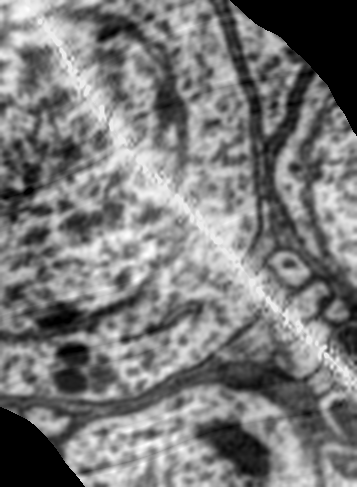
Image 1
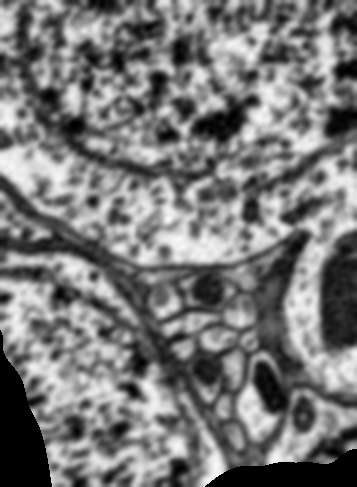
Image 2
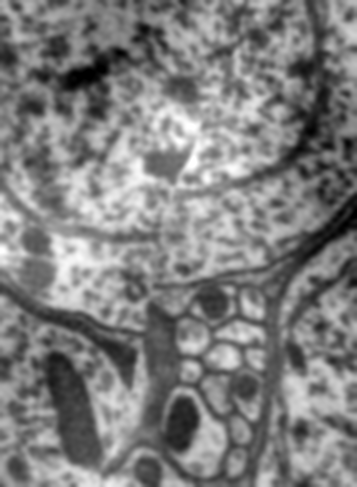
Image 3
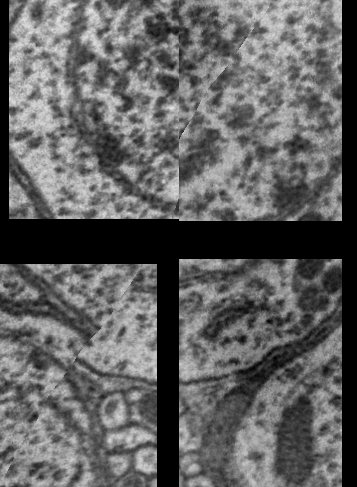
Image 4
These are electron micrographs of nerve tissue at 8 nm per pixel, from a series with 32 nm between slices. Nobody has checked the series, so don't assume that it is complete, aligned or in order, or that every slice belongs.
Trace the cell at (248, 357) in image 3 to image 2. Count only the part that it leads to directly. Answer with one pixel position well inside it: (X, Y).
(181, 348)

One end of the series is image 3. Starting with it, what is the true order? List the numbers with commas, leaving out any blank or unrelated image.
3, 2, 4, 1

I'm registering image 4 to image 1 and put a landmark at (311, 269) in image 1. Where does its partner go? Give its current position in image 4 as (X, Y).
(101, 427)

